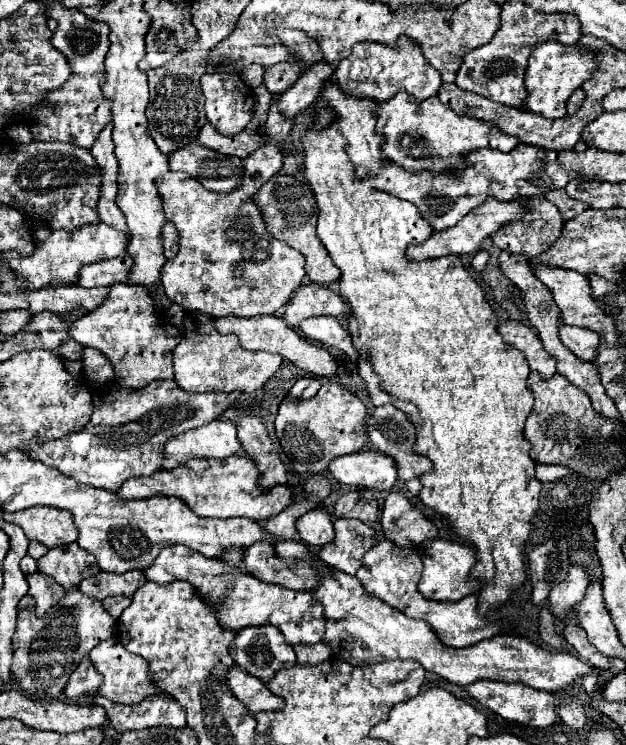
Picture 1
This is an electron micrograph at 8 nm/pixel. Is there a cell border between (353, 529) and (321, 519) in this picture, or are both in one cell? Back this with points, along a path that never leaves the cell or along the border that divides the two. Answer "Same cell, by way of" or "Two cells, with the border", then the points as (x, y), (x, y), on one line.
Two cells, with the border (317, 549), (322, 548), (324, 545), (327, 545), (328, 543), (331, 543), (334, 540), (334, 517)

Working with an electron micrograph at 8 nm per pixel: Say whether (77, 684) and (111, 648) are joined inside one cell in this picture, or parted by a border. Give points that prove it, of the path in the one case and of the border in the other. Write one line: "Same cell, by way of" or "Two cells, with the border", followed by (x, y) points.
Two cells, with the border (89, 656), (94, 667), (103, 675), (103, 681), (98, 694)

